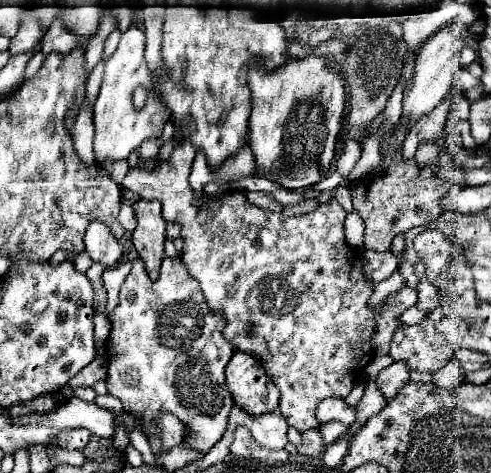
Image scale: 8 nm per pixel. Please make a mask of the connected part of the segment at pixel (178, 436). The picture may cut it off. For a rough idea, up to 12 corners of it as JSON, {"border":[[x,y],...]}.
{"border":[[160,413],[162,449],[182,443],[184,427],[178,417]]}

